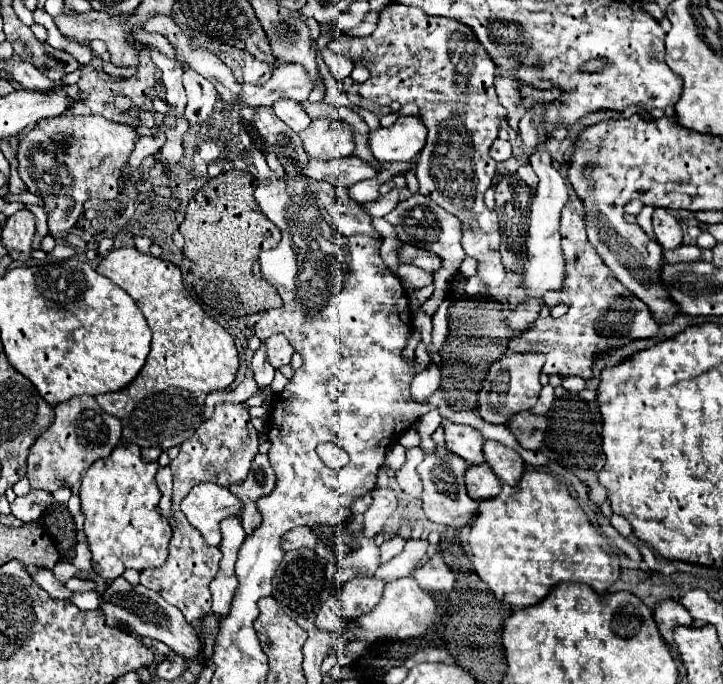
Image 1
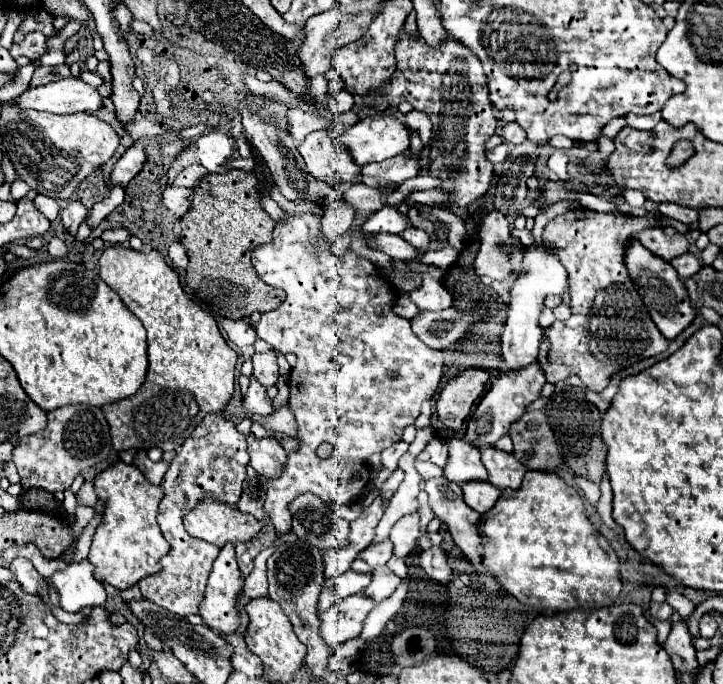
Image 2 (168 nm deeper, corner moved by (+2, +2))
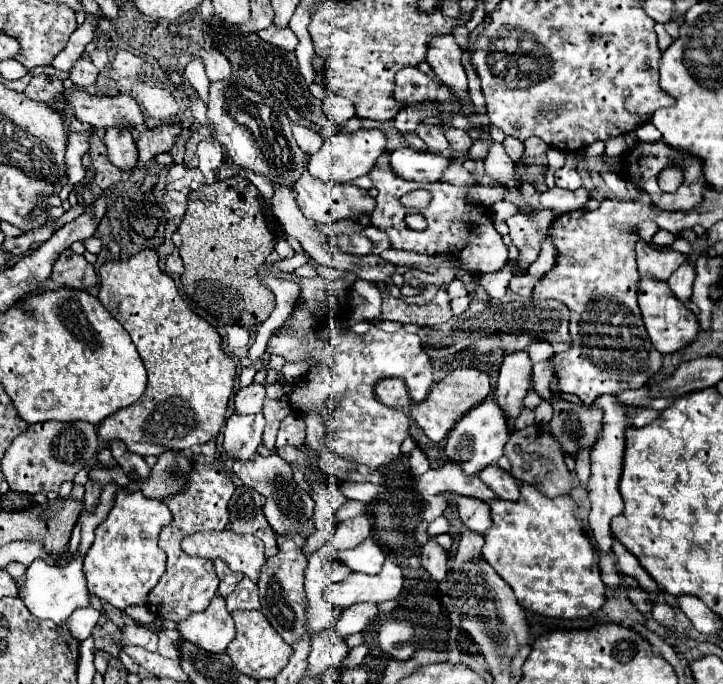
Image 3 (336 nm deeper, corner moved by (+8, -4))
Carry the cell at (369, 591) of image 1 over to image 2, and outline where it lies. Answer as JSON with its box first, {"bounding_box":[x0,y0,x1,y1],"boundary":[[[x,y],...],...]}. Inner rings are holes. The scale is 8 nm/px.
{"bounding_box":[320,593,374,651],"boundary":[[[364,593],[350,595],[348,599],[340,601],[338,605],[330,607],[328,611],[320,613],[320,637],[326,645],[336,651],[346,641],[360,635],[366,615],[374,609],[374,601]]]}

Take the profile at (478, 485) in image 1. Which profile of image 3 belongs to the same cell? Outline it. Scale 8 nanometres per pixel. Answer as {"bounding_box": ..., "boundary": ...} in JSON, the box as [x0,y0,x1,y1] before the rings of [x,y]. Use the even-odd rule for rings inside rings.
{"bounding_box":[456,497,490,535],"boundary":[[[456,497],[456,505],[458,505],[458,513],[462,523],[484,535],[484,531],[490,527],[490,505],[480,501],[480,499],[468,499],[468,497]]]}

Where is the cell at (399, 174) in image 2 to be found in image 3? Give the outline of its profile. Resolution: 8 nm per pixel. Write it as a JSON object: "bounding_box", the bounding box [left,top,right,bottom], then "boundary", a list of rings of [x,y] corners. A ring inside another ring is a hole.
{"bounding_box":[390,147,448,183],"boundary":[[[406,147],[390,153],[390,167],[396,171],[396,175],[400,175],[400,179],[414,183],[434,183],[442,177],[448,163],[442,155],[418,153]]]}

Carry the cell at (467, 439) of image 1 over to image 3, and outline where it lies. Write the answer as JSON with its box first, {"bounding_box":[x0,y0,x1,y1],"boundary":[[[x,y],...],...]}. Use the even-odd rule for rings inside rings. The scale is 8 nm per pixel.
{"bounding_box":[416,463,496,501],"boundary":[[[444,463],[438,469],[432,469],[420,477],[416,477],[416,493],[420,497],[430,497],[438,493],[456,493],[466,497],[476,497],[482,501],[496,499],[496,495],[480,481],[478,475],[464,475],[456,463]]]}

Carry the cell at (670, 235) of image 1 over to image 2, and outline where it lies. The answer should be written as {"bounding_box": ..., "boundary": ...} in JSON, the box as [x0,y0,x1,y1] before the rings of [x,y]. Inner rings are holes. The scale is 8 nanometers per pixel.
{"bounding_box":[638,227,690,261],"boundary":[[[662,227],[646,229],[638,239],[648,251],[652,251],[656,257],[660,257],[664,261],[672,261],[672,259],[684,255],[688,251],[688,247],[690,247],[690,243],[686,241],[684,235],[676,233],[676,235],[668,237]]]}

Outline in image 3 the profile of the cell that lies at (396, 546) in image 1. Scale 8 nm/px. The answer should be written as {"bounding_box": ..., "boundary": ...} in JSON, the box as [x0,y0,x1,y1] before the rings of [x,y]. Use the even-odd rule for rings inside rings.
{"bounding_box":[334,537,386,575],"boundary":[[[368,537],[364,543],[360,543],[360,547],[350,551],[338,551],[334,557],[344,565],[348,565],[352,571],[376,575],[382,569],[386,553],[372,537]]]}

